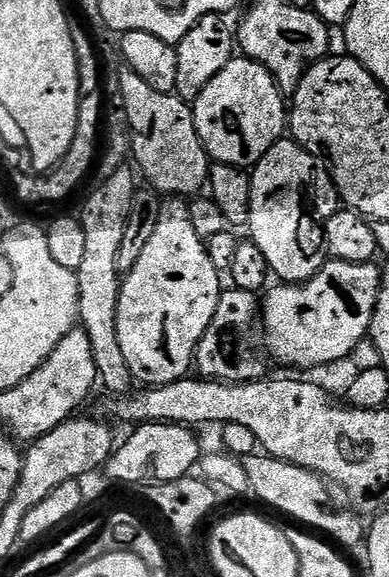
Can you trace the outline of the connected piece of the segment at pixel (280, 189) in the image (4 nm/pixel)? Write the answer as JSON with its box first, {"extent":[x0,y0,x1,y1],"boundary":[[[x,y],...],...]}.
{"extent":[246,137,338,284],"boundary":[[[282,137],[251,168],[250,178],[250,217],[246,227],[247,230],[252,230],[251,242],[256,243],[258,249],[262,249],[269,272],[275,278],[277,275],[281,284],[304,283],[318,274],[326,262],[324,226],[338,210],[338,196],[336,187],[332,184],[332,176],[323,162],[314,158],[304,146],[291,137]]]}

